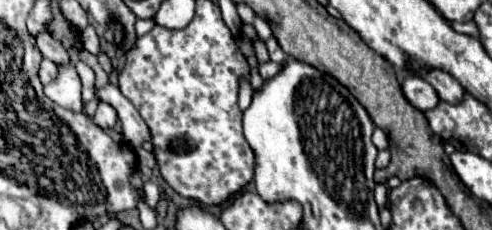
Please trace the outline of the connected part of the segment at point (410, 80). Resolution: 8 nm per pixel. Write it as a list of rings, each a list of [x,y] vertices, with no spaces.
[[[407,75],[401,83],[401,89],[405,91],[405,97],[409,99],[409,103],[413,103],[419,111],[433,109],[441,101],[437,91],[419,75]]]

